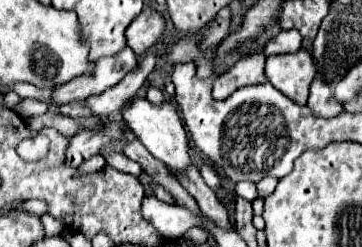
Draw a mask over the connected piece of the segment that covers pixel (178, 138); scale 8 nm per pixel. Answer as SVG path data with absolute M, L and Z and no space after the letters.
M134 98L134 102L128 108L124 108L122 114L124 114L126 126L140 138L140 142L148 148L148 152L154 158L162 160L168 166L168 170L186 172L186 168L190 168L194 164L190 158L190 140L182 126L176 106L172 106L168 102L164 102L162 106L154 106L146 98Z

